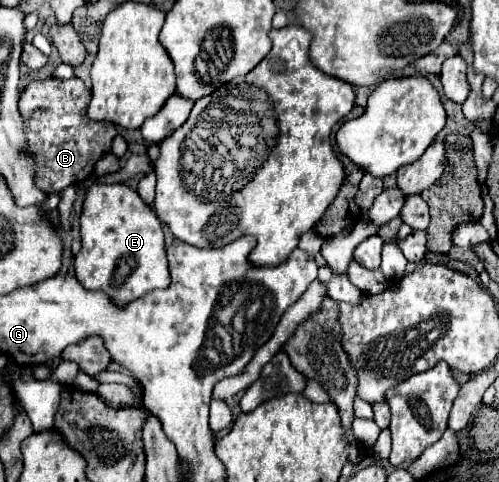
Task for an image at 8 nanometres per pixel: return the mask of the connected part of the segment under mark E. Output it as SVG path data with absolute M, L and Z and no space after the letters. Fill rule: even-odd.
M88 179L82 183L82 187L86 193L84 209L82 209L82 217L80 217L82 249L74 257L76 279L82 283L82 287L104 291L118 305L126 305L152 289L166 289L170 285L170 273L168 273L162 223L156 217L156 213L128 185L122 185L122 183L104 185L104 183L96 183L94 179Z

